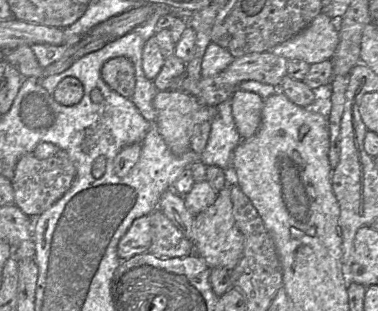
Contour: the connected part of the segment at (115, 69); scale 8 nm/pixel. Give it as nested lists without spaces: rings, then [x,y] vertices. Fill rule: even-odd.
[[[123,56],[109,59],[101,68],[101,76],[111,89],[131,99],[136,79],[135,67],[130,59]]]

